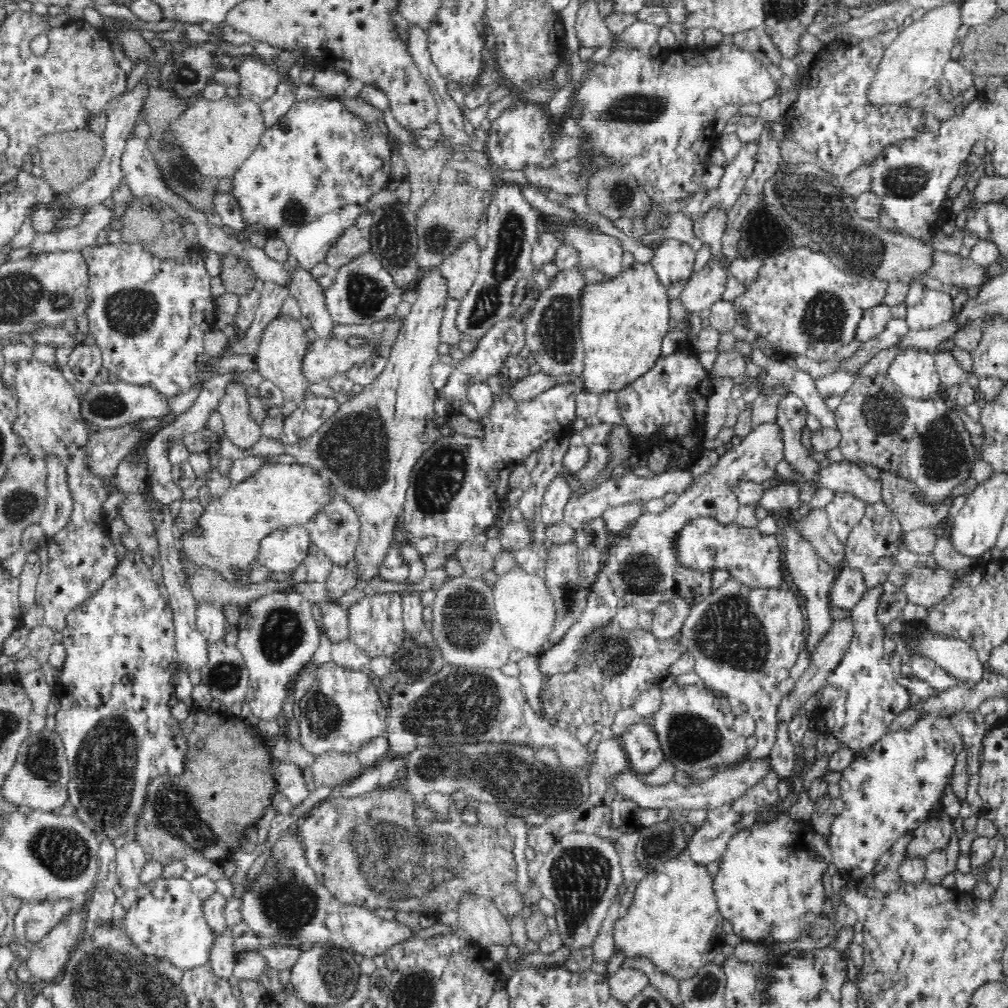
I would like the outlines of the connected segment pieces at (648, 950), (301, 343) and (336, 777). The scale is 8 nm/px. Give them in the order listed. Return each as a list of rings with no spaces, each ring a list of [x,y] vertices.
[[[689,857],[668,859],[662,862],[657,861],[652,864],[648,876],[638,882],[632,898],[632,905],[627,909],[625,916],[616,920],[616,924],[614,924],[614,946],[624,949],[626,960],[634,955],[644,955],[652,960],[655,965],[658,965],[664,973],[670,974],[680,981],[687,980],[695,976],[698,970],[704,965],[713,963],[714,958],[722,952],[722,946],[726,944],[726,936],[728,936],[726,930],[722,928],[722,926],[724,926],[724,919],[724,915],[722,915],[722,911],[720,911],[720,905],[718,905],[718,901],[716,901],[715,876],[710,874],[710,870],[706,868],[706,864],[698,863]]]
[[[280,316],[268,324],[262,342],[260,342],[258,354],[254,358],[257,372],[265,380],[270,380],[274,386],[278,386],[282,390],[286,402],[299,403],[309,398],[308,385],[312,388],[312,381],[308,380],[303,371],[304,356],[309,343],[305,330],[302,329],[299,321]]]
[[[328,751],[310,765],[316,787],[335,789],[350,784],[365,771],[356,753]]]

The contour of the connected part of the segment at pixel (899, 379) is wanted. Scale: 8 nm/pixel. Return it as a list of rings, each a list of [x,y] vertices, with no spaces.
[[[908,347],[892,359],[893,385],[906,396],[930,398],[943,393],[934,353]]]

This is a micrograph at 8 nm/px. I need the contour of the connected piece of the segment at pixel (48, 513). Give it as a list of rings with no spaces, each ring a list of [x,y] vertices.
[[[50,453],[44,456],[44,459],[48,469],[48,496],[44,515],[38,524],[50,538],[68,525],[74,509],[74,500],[68,487],[66,463],[62,463],[60,455]]]

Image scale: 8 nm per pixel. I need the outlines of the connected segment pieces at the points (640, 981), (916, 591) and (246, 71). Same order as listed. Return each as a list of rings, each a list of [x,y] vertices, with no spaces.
[[[622,965],[610,978],[608,978],[611,994],[622,1003],[630,1003],[650,984],[650,980],[640,970]]]
[[[917,567],[907,573],[903,587],[906,601],[918,606],[934,606],[949,593],[952,581],[953,573],[950,571]]]
[[[255,54],[241,56],[238,64],[240,86],[250,91],[257,100],[264,102],[276,92],[279,75],[275,66],[266,64]]]

